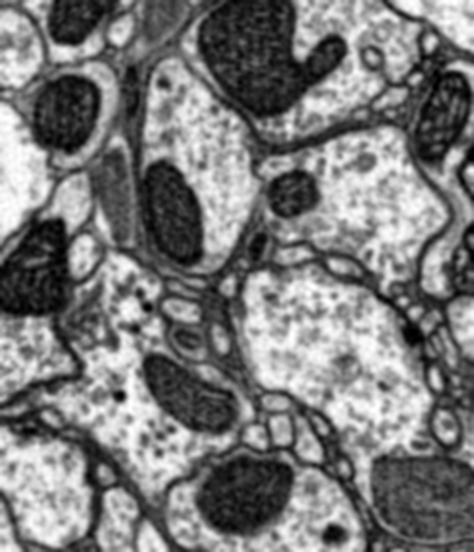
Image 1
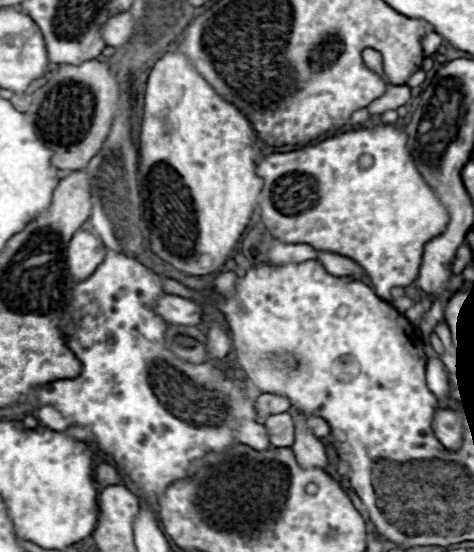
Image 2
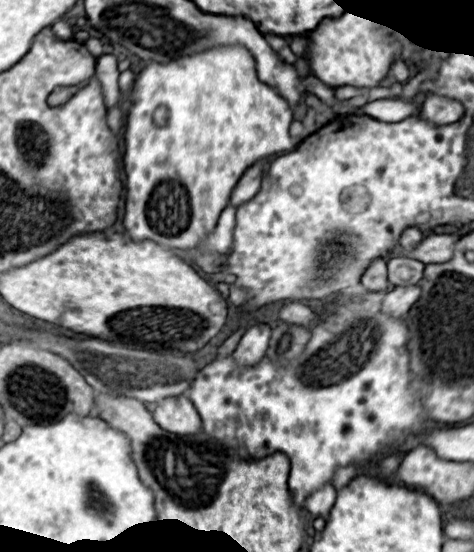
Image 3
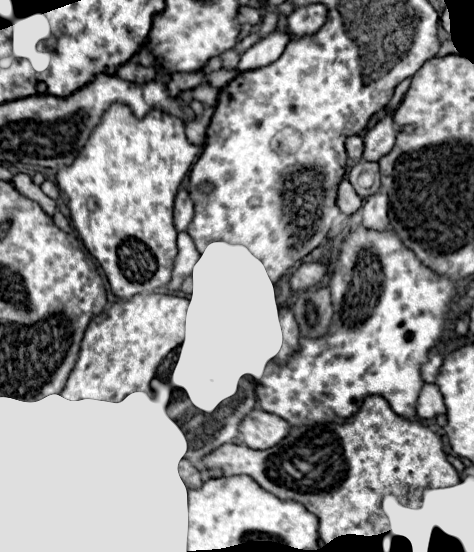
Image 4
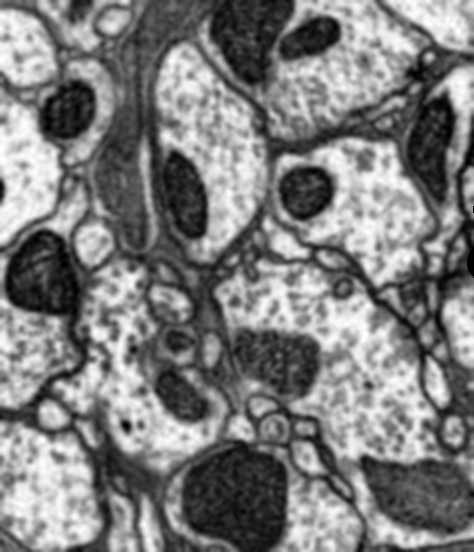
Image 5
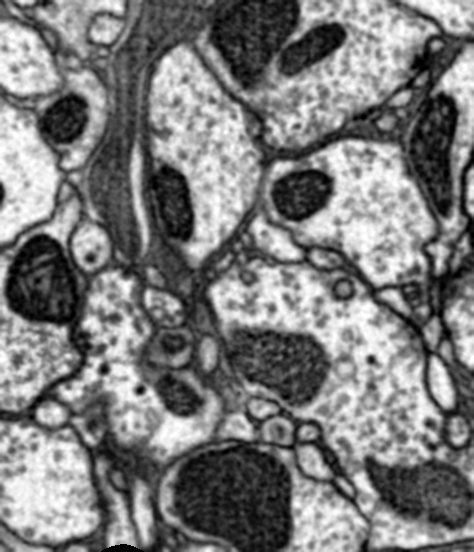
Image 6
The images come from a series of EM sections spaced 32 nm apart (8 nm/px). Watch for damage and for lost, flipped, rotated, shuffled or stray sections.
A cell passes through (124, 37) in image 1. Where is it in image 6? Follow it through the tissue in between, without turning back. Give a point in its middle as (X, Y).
(105, 30)

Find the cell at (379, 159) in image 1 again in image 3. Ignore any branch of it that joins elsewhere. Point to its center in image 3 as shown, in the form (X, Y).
(191, 133)

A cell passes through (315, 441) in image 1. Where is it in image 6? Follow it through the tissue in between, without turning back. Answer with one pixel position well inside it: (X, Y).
(312, 461)

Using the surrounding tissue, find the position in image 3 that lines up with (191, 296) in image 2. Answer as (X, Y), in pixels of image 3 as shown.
(244, 327)

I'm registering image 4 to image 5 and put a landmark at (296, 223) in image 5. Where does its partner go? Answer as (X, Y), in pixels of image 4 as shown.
(164, 261)

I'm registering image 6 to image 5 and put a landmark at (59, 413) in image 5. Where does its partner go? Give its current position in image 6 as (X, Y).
(58, 414)

